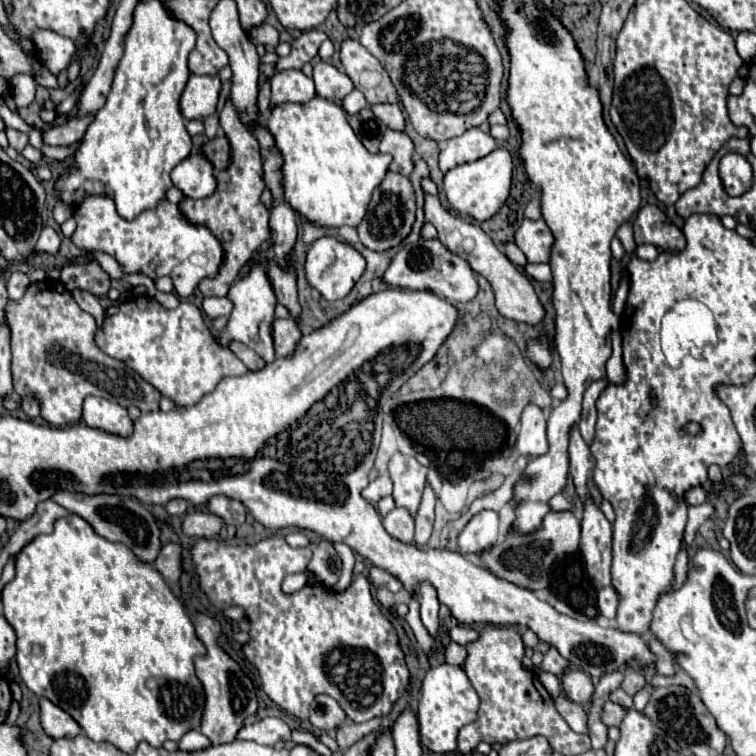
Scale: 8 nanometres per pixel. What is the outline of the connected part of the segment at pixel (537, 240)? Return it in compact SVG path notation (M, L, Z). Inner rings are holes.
M525 218L515 234L515 244L523 250L523 254L527 256L527 260L531 264L549 262L553 242L555 242L555 238L543 218L539 218L539 220Z

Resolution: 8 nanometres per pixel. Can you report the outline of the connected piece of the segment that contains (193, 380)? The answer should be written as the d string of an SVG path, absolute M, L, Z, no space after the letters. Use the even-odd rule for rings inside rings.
M147 296L125 300L117 314L103 320L103 326L95 334L95 342L107 356L125 362L179 406L193 406L203 394L209 394L221 378L247 372L247 366L231 350L217 346L201 310L191 302L181 302L175 310L167 310Z

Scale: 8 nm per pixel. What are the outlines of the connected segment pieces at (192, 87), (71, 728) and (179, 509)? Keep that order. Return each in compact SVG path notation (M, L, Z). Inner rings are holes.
M191 74L181 94L181 112L187 120L203 120L217 108L221 92L219 76L197 76Z
M39 698L39 722L51 738L75 738L81 734L79 724L47 698Z
M175 498L175 500L171 500L171 502L165 504L165 512L167 512L169 516L181 516L181 514L187 512L187 502Z

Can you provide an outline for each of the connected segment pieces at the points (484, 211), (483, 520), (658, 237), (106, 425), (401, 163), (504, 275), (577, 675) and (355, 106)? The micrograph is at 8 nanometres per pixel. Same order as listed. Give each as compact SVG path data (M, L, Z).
M497 148L481 160L451 168L443 178L443 190L455 212L467 214L467 216L475 218L477 222L485 222L485 220L493 218L501 210L505 200L509 198L511 176L513 176L511 154L505 148Z
M483 510L475 514L469 524L461 530L457 546L463 554L487 552L497 544L499 534L499 514L493 510Z
M647 204L637 212L633 232L635 244L653 244L661 250L669 248L671 252L681 252L685 246L683 232L675 224L667 222L665 212L653 204Z
M87 396L83 402L83 422L91 428L101 428L111 434L131 434L133 420L129 418L127 410L117 402Z
M387 130L379 152L389 152L393 156L393 162L389 166L391 172L399 172L403 176L409 176L413 172L413 142L407 134L399 134L393 130Z
M431 194L425 196L425 220L431 222L437 228L437 232L439 232L437 238L441 240L441 244L447 250L465 258L475 272L483 274L493 284L493 292L495 292L495 298L497 298L497 308L503 316L507 316L511 320L521 320L521 322L531 324L531 326L537 326L545 318L545 308L539 302L539 298L537 298L537 294L531 286L531 280L493 244L493 240L479 226L469 224L463 218L457 218L455 214L447 212L441 206L439 198L435 198Z
M571 670L561 678L563 692L567 698L571 698L577 704L589 704L591 696L595 692L595 686L591 682L591 676L581 670Z
M353 90L349 96L343 98L343 108L347 114L357 114L361 108L365 108L367 102L365 102L365 96L359 92L359 90Z

